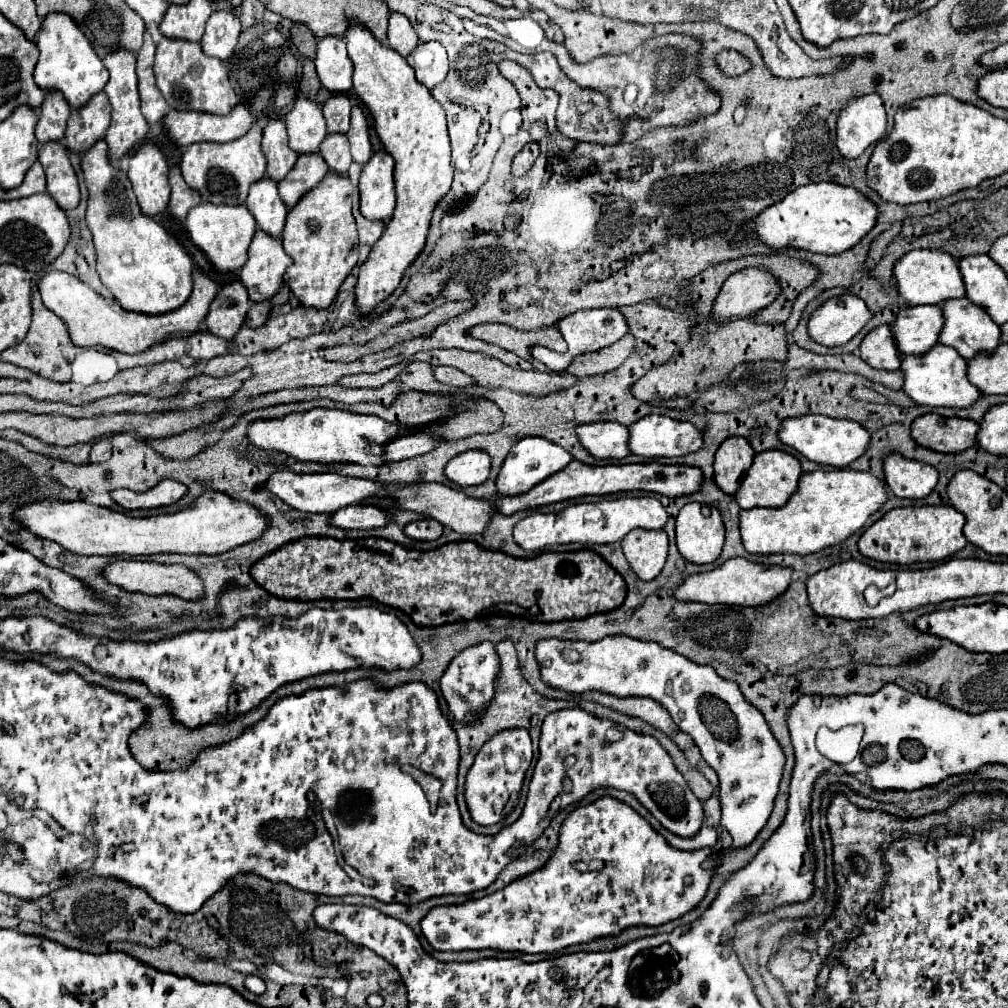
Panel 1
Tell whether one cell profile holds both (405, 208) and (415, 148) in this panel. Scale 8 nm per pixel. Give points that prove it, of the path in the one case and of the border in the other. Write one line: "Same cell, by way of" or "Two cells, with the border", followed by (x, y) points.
Same cell, by way of (417, 178)

